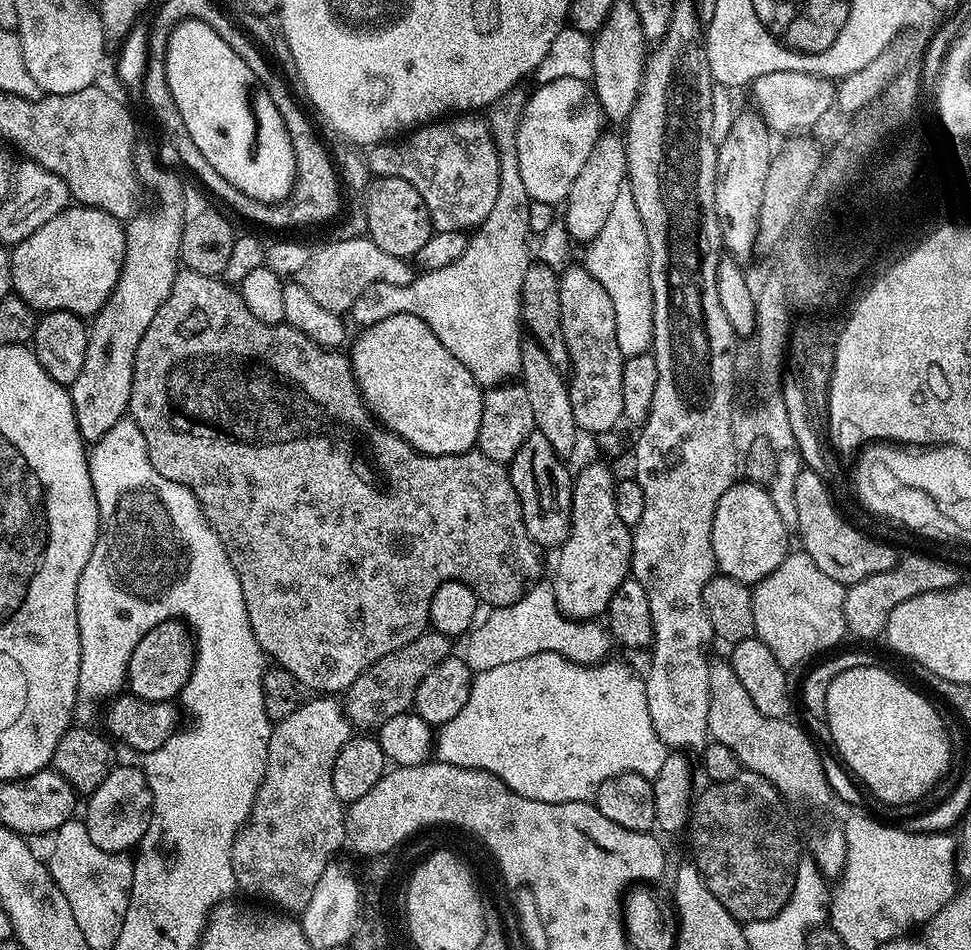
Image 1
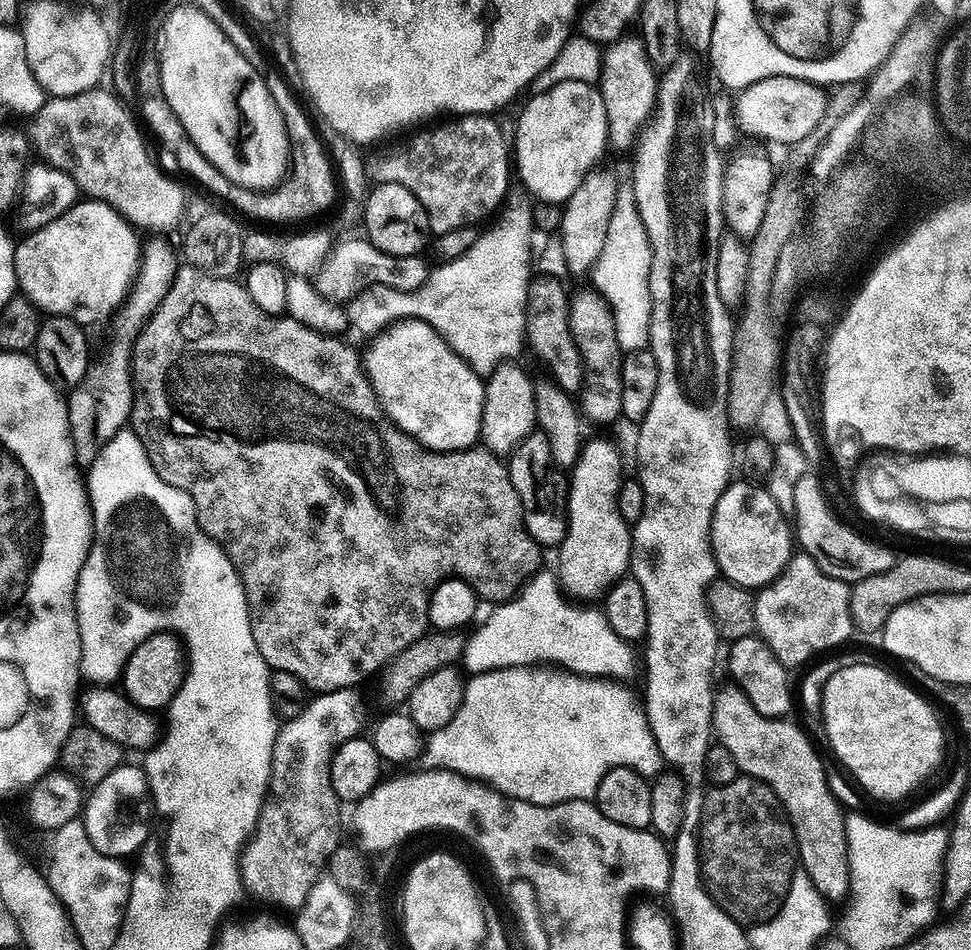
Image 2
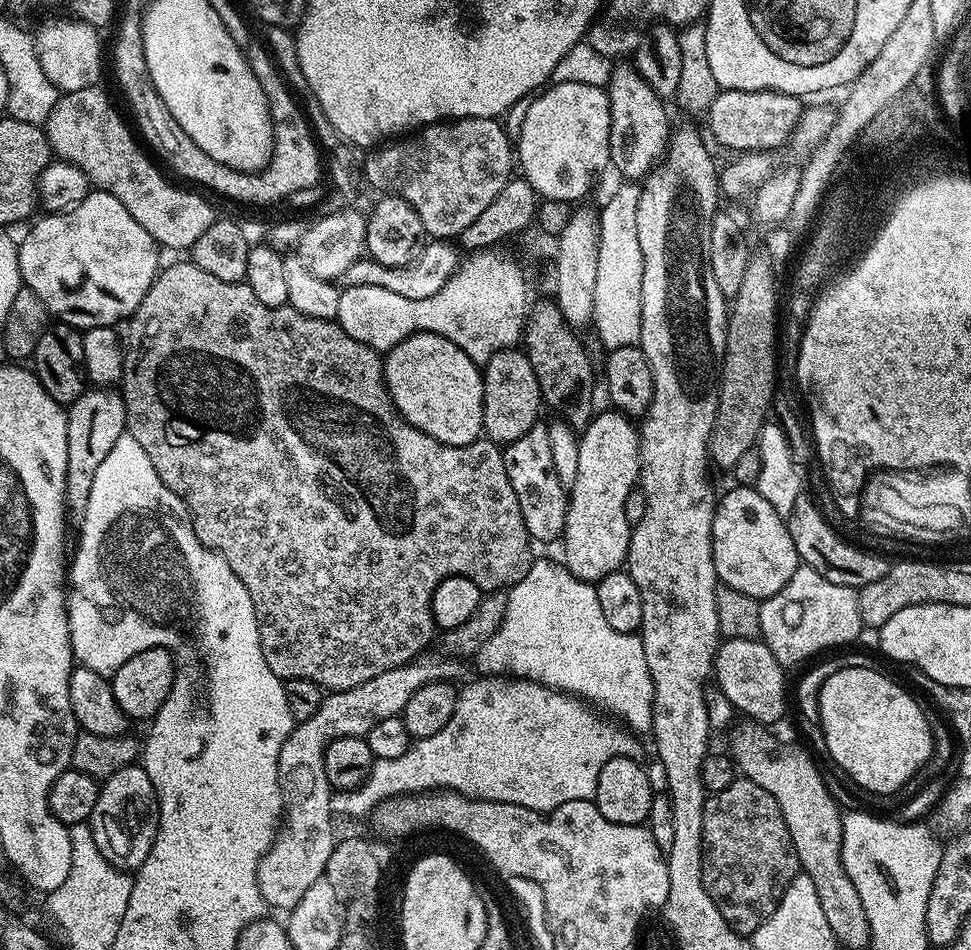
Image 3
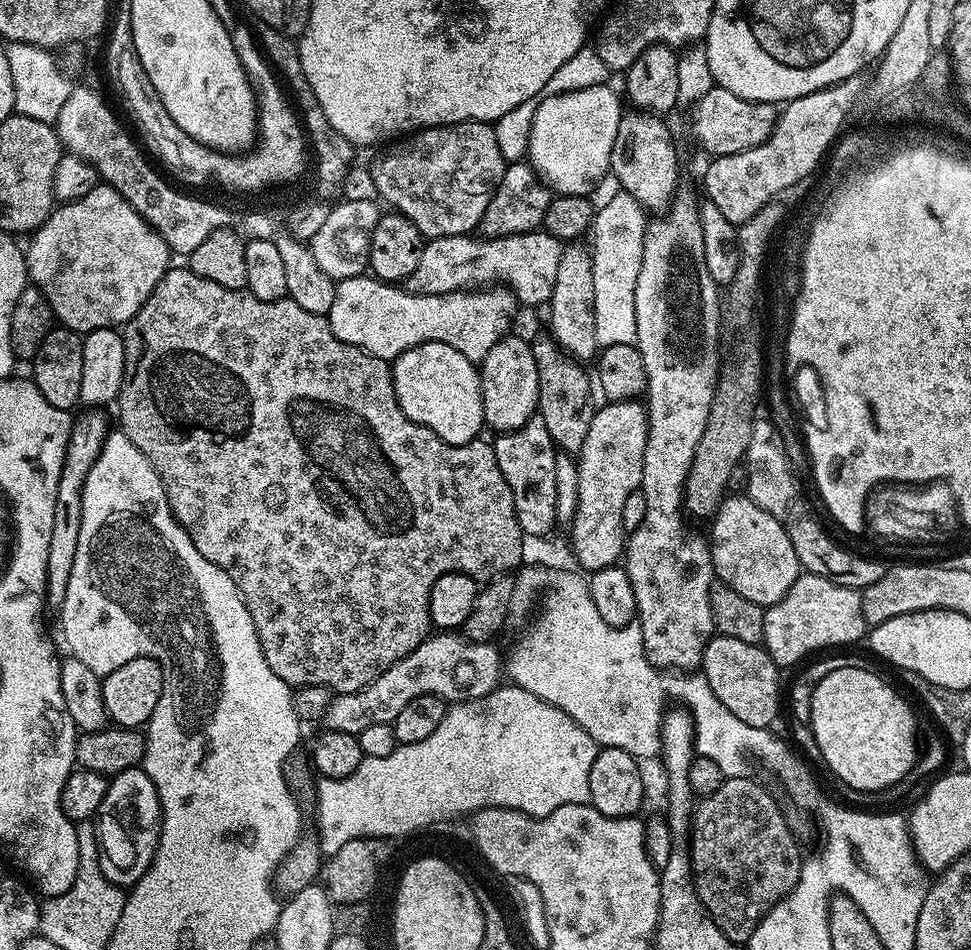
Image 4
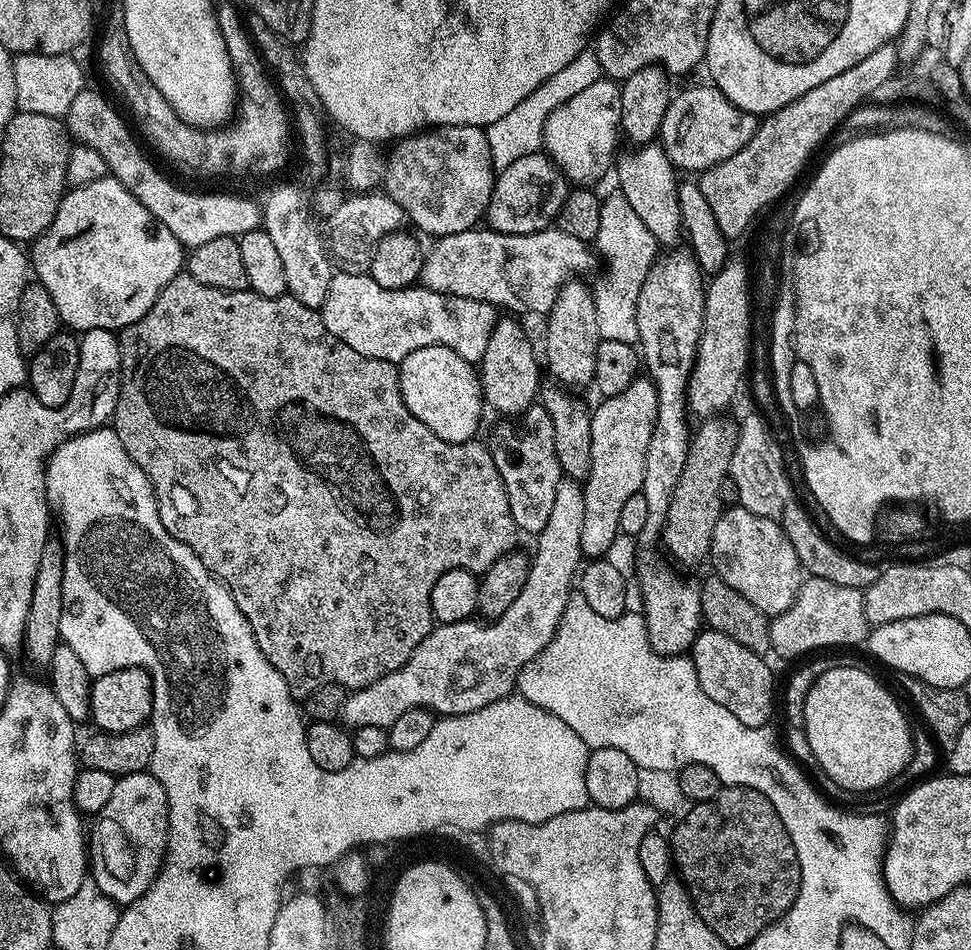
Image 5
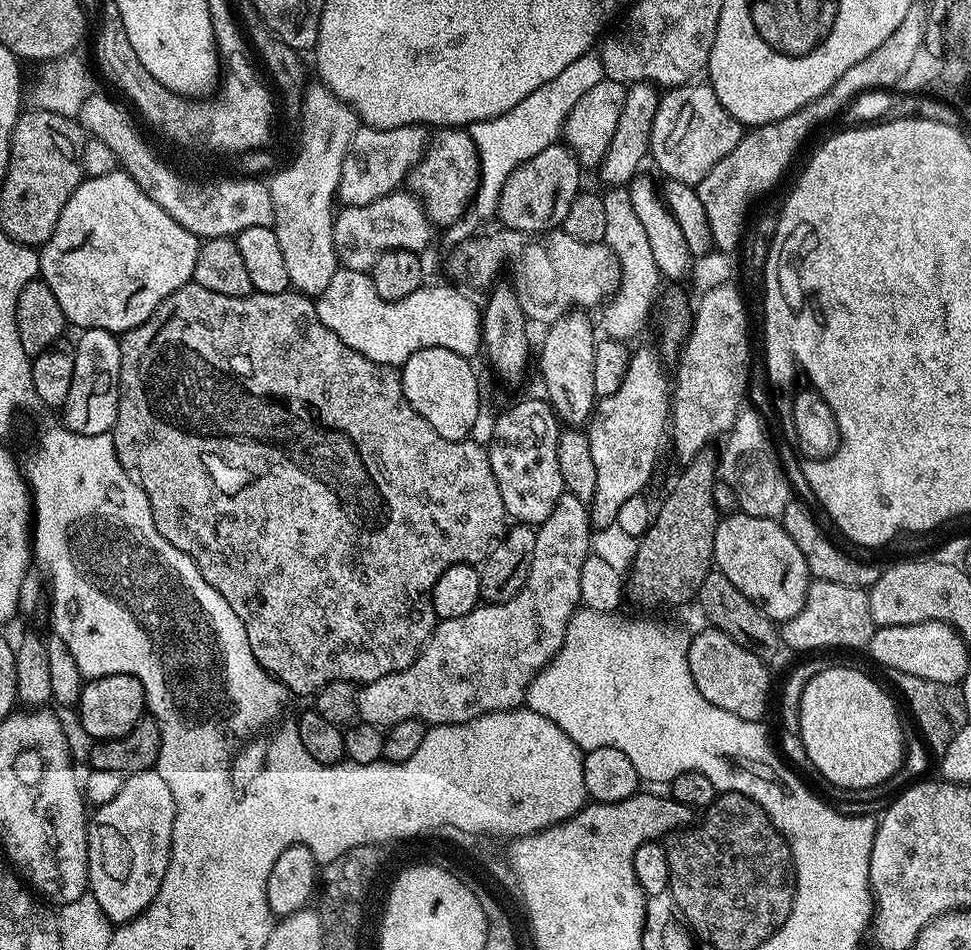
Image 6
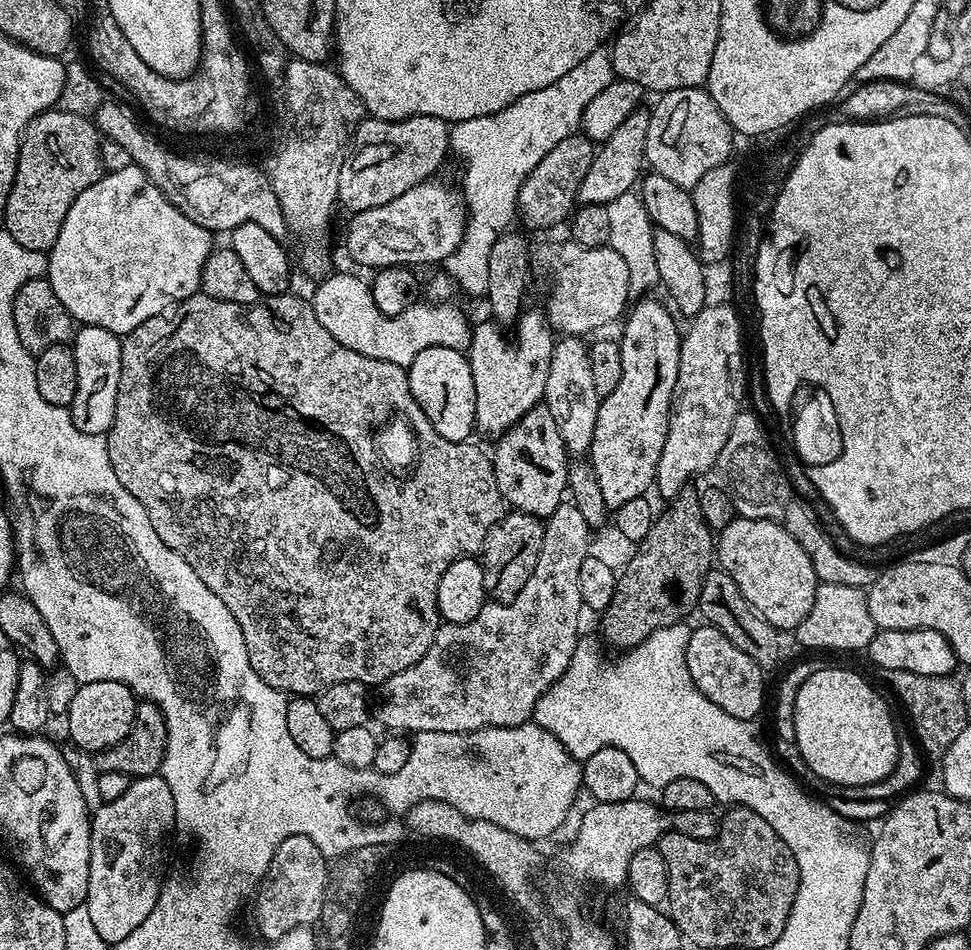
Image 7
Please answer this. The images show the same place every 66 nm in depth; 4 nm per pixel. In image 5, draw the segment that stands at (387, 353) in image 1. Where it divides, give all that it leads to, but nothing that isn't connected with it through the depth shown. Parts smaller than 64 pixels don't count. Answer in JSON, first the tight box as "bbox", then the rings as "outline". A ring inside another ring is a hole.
{"bbox":[398,346,486,444],"outline":[[[422,346],[414,350],[414,354],[406,354],[398,367],[404,405],[418,422],[430,426],[438,438],[451,444],[464,444],[477,435],[480,411],[485,411],[486,405],[480,390],[480,377],[473,365],[446,346]]]}

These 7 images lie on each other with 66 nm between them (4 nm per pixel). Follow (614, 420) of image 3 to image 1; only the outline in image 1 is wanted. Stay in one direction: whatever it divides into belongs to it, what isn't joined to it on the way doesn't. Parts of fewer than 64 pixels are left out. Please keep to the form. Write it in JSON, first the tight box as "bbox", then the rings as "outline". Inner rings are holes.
{"bbox":[550,464,632,621],"outline":[[[588,464],[580,473],[575,473],[572,485],[572,529],[566,542],[558,549],[560,557],[556,560],[556,577],[551,577],[550,580],[556,604],[571,620],[595,621],[603,617],[608,611],[610,598],[614,598],[614,590],[618,590],[618,586],[629,579],[632,567],[632,532],[624,525],[622,518],[618,518],[618,509],[614,507],[617,483],[617,477],[612,477],[611,470],[604,464]]]}

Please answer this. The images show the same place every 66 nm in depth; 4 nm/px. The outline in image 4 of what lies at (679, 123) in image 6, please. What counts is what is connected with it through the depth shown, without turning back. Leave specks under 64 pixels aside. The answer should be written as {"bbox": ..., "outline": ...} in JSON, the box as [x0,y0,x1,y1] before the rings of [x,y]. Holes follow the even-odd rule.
{"bbox":[691,86,778,158],"outline":[[[713,86],[695,103],[691,112],[693,138],[709,152],[709,157],[715,158],[758,146],[774,130],[778,108],[774,104],[743,100],[738,98],[738,94],[730,94],[730,90]]]}

